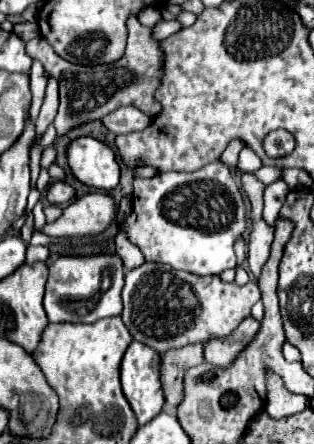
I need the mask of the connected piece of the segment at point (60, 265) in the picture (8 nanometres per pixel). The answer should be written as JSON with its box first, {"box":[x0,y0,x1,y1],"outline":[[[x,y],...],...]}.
{"box":[44,254,124,322],"outline":[[[118,254],[60,256],[50,264],[50,278],[44,294],[48,322],[96,322],[122,312],[124,264]]]}

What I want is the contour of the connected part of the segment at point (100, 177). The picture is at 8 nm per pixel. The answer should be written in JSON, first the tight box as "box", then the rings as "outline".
{"box":[68,138,120,190],"outline":[[[78,138],[68,146],[68,164],[74,176],[86,186],[112,190],[118,184],[120,164],[110,146],[96,138]]]}

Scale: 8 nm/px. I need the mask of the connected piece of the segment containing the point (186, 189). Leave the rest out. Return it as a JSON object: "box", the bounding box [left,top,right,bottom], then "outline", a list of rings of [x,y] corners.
{"box":[118,162,246,274],"outline":[[[212,162],[196,172],[164,172],[154,178],[136,178],[132,192],[132,214],[118,226],[140,248],[148,262],[170,264],[172,268],[192,274],[222,274],[226,268],[236,268],[234,240],[246,228],[244,192],[236,178],[230,176],[228,166]]]}

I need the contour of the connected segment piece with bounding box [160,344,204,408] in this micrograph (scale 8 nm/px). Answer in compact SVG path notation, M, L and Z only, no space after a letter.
M190 344L160 354L160 382L162 382L166 404L170 408L176 408L180 404L184 372L204 362L202 348L204 348L202 344Z

